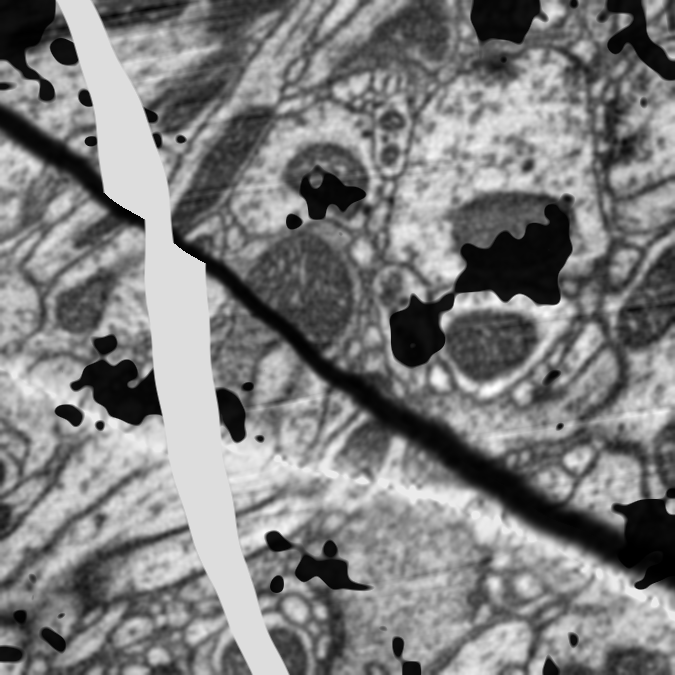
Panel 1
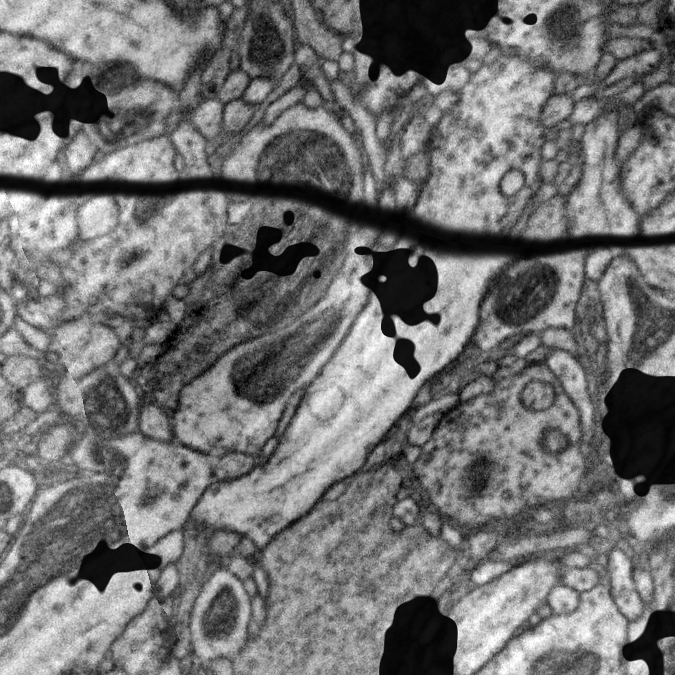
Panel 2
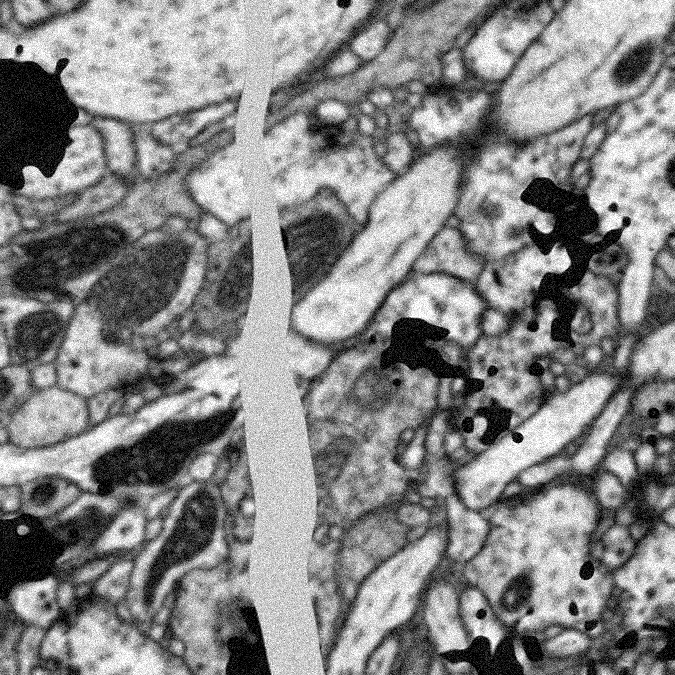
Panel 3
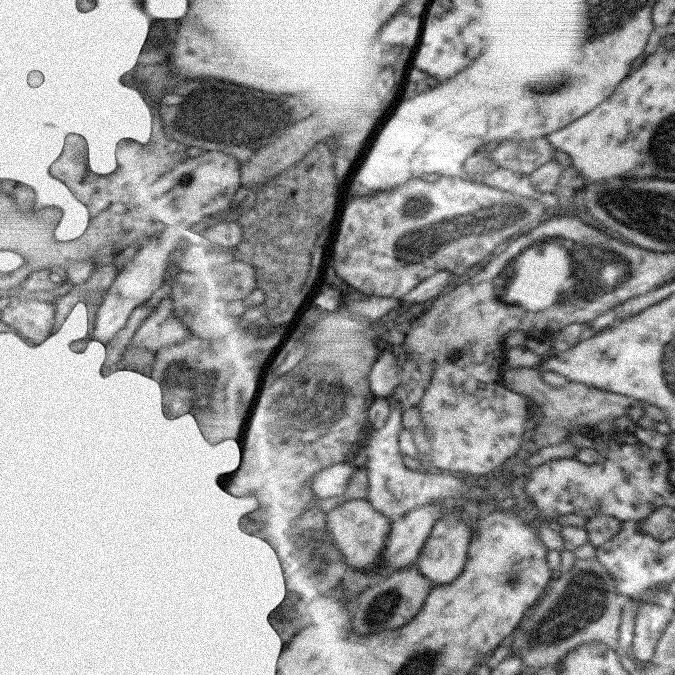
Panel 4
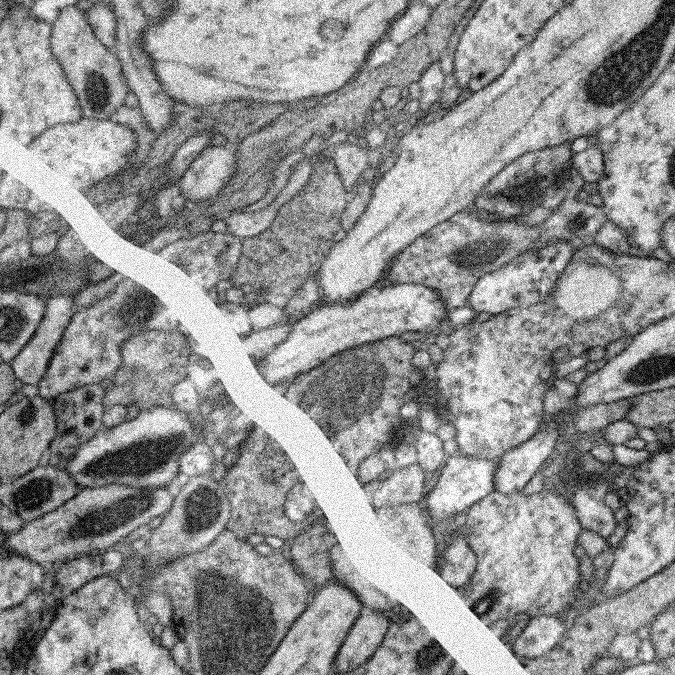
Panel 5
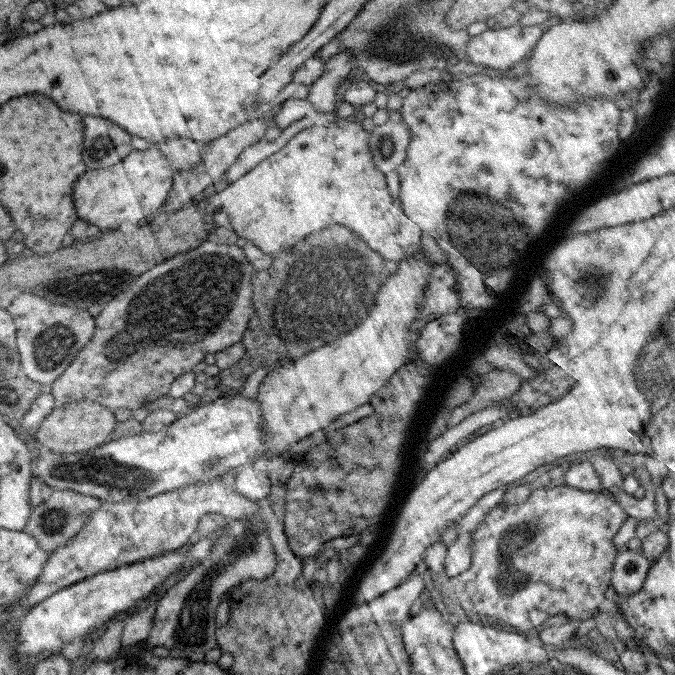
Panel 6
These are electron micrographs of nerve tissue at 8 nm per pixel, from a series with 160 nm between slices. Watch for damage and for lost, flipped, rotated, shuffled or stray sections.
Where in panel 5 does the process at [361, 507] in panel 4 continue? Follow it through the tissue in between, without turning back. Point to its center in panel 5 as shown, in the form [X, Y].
[400, 539]

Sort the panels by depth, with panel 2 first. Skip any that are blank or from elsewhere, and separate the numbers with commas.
2, 1, 6, 3, 5, 4

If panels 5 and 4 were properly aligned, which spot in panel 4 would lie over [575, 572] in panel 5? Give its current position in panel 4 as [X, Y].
[566, 585]

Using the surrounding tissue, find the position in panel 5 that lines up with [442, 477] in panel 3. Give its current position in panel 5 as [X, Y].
[451, 467]

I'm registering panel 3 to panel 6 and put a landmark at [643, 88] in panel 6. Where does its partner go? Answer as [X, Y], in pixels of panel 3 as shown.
[632, 69]

